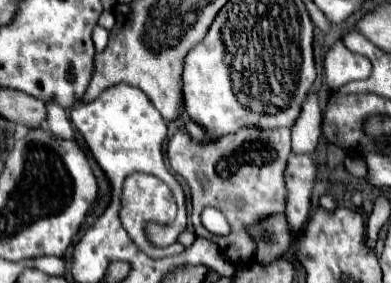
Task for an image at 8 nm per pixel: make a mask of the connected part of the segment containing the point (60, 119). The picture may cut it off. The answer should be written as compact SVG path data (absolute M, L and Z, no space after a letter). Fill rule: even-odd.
M46 102L46 122L42 122L42 128L44 126L62 138L74 138L74 128L66 116L66 110L56 102Z

